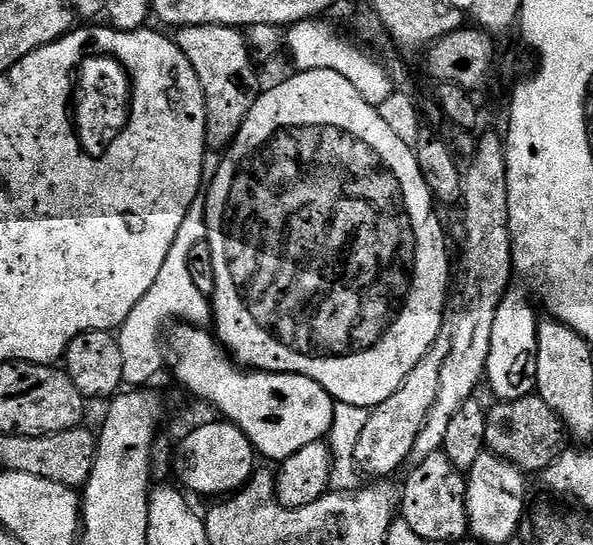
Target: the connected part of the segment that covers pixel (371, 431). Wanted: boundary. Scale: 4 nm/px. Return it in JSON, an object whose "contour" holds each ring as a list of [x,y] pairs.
{"contour":[[[448,335],[438,336],[437,341],[419,358],[419,366],[407,374],[403,386],[387,398],[387,402],[370,411],[367,426],[363,426],[363,434],[359,434],[359,442],[353,444],[353,463],[362,473],[373,478],[389,478],[392,472],[409,464],[409,455],[415,446],[415,438],[425,425],[431,406],[435,406],[435,398],[439,392],[439,373],[443,370],[443,362],[447,362],[447,353],[451,350]]]}

